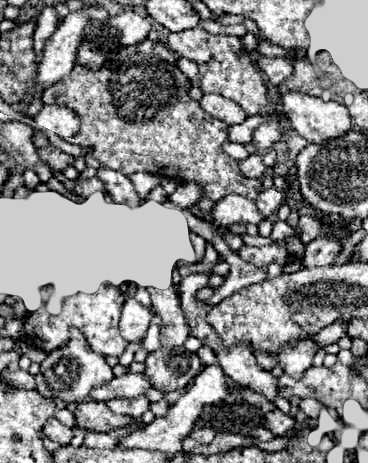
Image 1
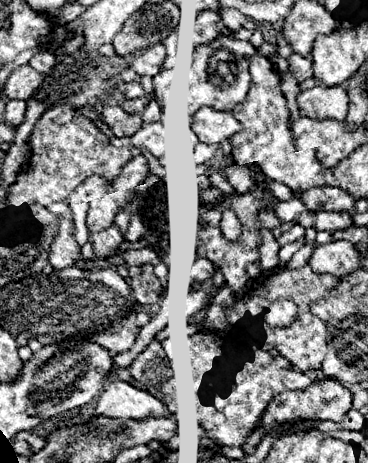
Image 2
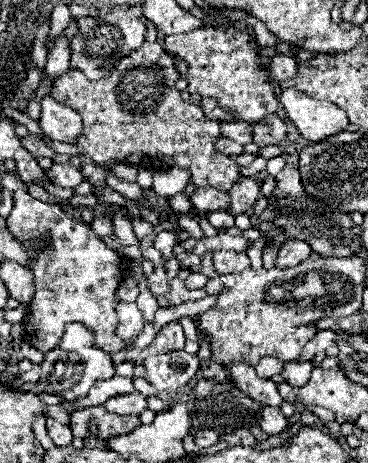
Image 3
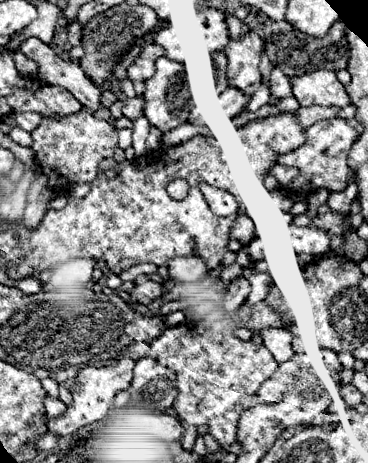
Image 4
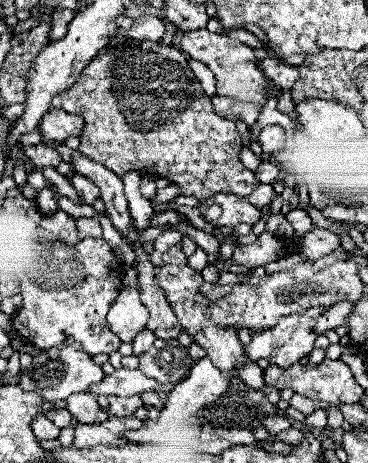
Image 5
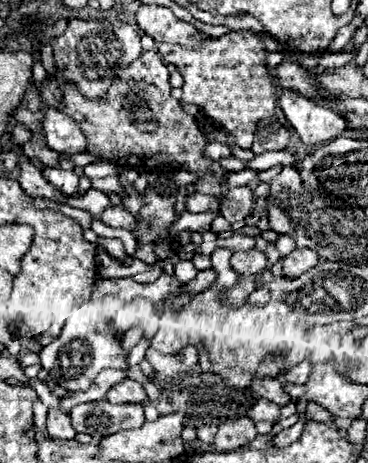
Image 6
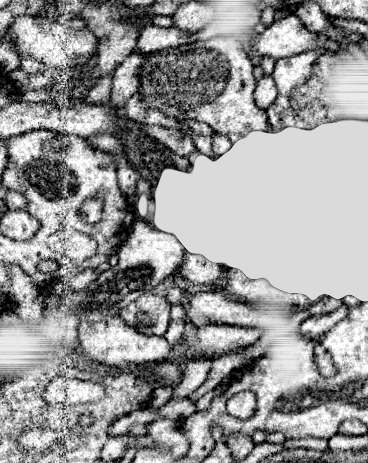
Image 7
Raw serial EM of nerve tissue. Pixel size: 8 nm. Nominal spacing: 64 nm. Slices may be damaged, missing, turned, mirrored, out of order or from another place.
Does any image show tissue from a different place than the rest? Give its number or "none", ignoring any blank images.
7

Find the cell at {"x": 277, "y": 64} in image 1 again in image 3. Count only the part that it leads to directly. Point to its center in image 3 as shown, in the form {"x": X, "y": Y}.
{"x": 281, "y": 67}

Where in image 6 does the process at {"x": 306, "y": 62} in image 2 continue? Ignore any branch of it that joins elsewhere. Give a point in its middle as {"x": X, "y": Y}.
{"x": 0, "y": 331}

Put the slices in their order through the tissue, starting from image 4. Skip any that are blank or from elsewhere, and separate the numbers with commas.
4, 2, 6, 3, 1, 5

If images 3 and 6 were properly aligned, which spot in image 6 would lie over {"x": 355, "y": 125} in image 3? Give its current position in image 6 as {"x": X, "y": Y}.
{"x": 353, "y": 132}

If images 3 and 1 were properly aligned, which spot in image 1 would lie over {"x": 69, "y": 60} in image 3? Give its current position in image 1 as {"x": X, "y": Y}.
{"x": 69, "y": 61}

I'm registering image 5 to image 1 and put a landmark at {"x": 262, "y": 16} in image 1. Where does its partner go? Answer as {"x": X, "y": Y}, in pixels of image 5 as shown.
{"x": 273, "y": 20}

